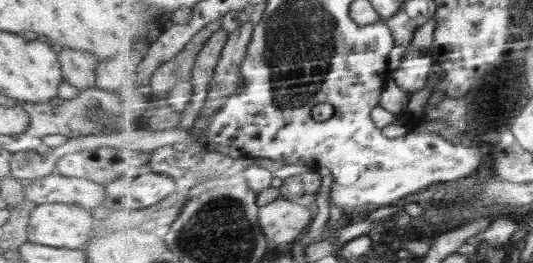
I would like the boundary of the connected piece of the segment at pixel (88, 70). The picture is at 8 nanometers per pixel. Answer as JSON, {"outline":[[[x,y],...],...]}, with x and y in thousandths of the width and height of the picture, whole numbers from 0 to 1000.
{"outline":[[[120,183],[107,209],[118,304],[146,338],[174,335],[182,300],[180,221],[167,194]]]}

